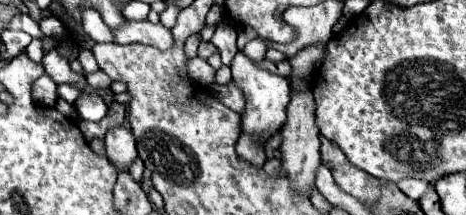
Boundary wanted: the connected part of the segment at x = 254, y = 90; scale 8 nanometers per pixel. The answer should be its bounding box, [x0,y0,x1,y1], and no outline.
[230,53,290,139]

